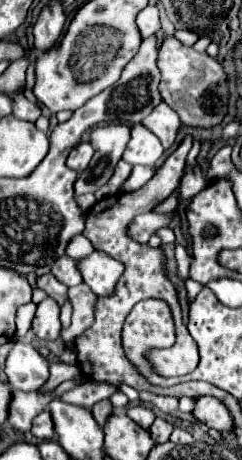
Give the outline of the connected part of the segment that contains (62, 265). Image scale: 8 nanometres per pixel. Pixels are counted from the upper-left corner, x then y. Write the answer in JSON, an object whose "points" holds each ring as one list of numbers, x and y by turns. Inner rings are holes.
{"points":[[61,255,61,259,55,259,55,263,51,265,51,273,67,287,81,283,81,275,77,275,75,261,69,255]]}

